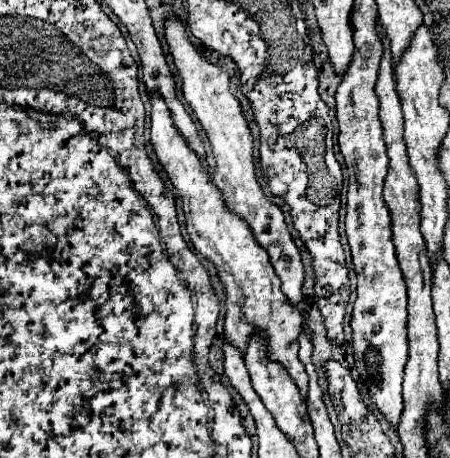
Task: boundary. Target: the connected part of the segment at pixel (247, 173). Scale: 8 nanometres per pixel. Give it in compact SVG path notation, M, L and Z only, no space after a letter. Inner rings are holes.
M169 18L165 32L167 32L167 42L171 46L175 66L181 74L181 80L183 80L183 96L189 102L189 106L193 108L197 120L201 122L201 126L203 126L203 130L209 138L211 150L215 154L215 160L217 160L217 170L213 174L215 188L221 192L225 206L233 214L241 216L247 222L247 226L251 226L251 234L255 236L255 242L261 248L267 250L269 260L271 260L277 276L283 282L281 290L283 290L287 302L297 306L303 300L303 294L301 294L301 284L303 284L301 256L299 256L299 250L297 250L297 246L291 238L287 224L285 224L283 212L265 198L265 194L261 192L261 186L255 178L253 138L251 138L247 120L243 116L243 110L241 110L237 98L229 92L229 76L219 66L207 62L195 50L195 46L191 46L179 18Z

